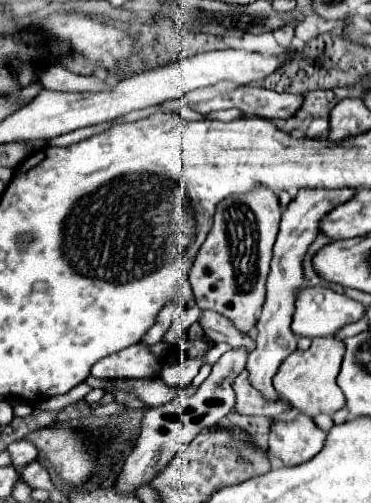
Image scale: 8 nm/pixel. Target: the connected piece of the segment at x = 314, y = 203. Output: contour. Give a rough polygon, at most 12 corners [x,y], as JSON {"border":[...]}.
{"border":[[299,189],[283,211],[257,349],[245,371],[267,401],[297,349],[291,297],[321,219],[355,193]]}

